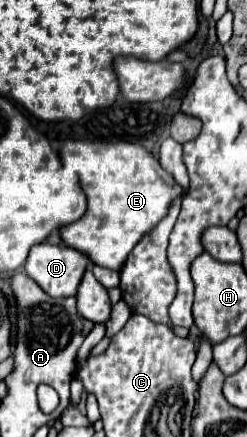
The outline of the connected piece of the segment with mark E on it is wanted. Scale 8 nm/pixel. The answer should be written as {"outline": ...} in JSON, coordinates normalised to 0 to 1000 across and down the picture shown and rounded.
{"outline":[[[219,318],[215,341],[247,352],[255,380],[320,403],[328,435],[352,449],[344,490],[312,508],[239,522],[247,549],[344,577],[377,604],[482,622],[571,540],[676,490],[684,462],[749,444],[741,430],[563,330]]]}

